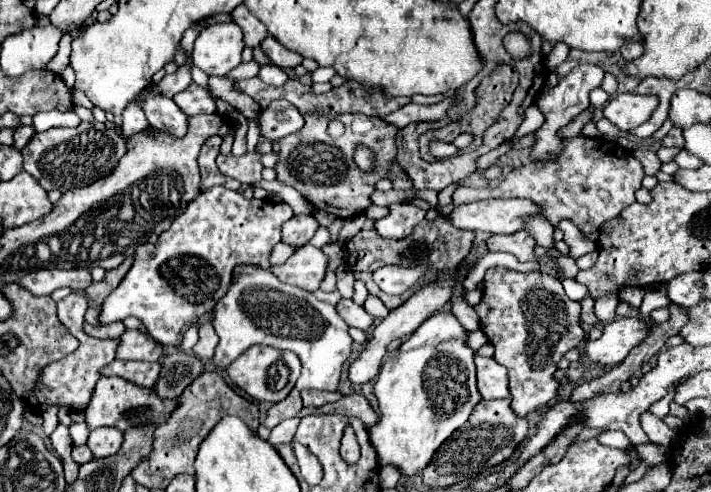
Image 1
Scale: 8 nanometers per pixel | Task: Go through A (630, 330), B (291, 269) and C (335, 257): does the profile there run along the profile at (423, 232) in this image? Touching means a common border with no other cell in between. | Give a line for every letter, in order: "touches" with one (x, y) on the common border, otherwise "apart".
A: apart
B: apart
C: touches (346, 253)

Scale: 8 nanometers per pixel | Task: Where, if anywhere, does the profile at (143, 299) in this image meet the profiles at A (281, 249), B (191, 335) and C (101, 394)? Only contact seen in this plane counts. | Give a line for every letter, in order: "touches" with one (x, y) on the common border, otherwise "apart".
A: touches (271, 250)
B: touches (185, 331)
C: apart

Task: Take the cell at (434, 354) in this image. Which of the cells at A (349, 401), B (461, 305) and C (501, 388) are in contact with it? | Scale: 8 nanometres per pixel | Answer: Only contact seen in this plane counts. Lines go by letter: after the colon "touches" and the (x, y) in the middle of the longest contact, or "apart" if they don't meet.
A: touches (376, 421)
B: touches (458, 320)
C: touches (476, 377)

